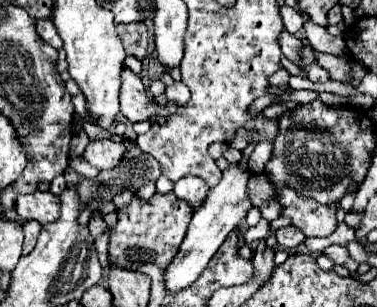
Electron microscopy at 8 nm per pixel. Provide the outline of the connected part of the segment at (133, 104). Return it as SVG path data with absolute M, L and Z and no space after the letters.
M130 69L122 71L122 91L120 91L120 107L122 115L130 123L138 121L150 121L166 117L168 111L160 107L156 101L150 101L150 95L146 93L146 87L142 85L140 77L134 75Z

